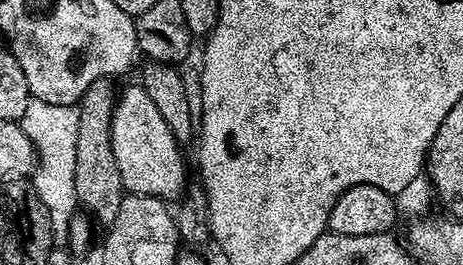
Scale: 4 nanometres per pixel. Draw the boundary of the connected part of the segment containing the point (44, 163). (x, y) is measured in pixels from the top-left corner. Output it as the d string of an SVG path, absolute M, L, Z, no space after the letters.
M31 98L18 124L35 145L38 154L37 173L33 185L41 204L47 209L51 225L51 240L55 244L68 241L70 220L80 205L74 188L76 171L76 143L79 111L74 105L49 104L45 100Z

